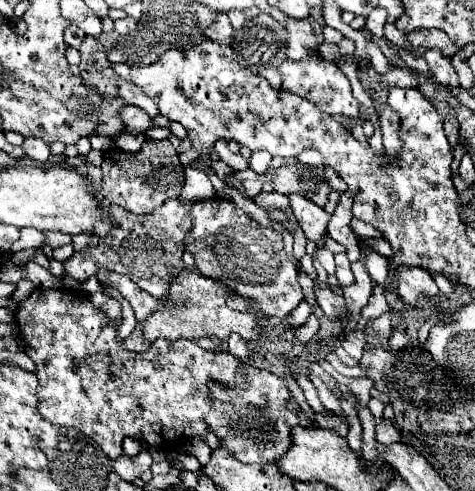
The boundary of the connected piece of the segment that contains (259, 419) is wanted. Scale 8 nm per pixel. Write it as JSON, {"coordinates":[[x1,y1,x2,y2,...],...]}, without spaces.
{"coordinates":[[239,364,235,390,223,390,219,384,209,382,213,396,213,410,205,416,207,426,223,440,223,444,245,464,269,464,281,456,289,444,289,430,293,426,309,426,309,420,291,398,285,380,253,368,249,364]]}

